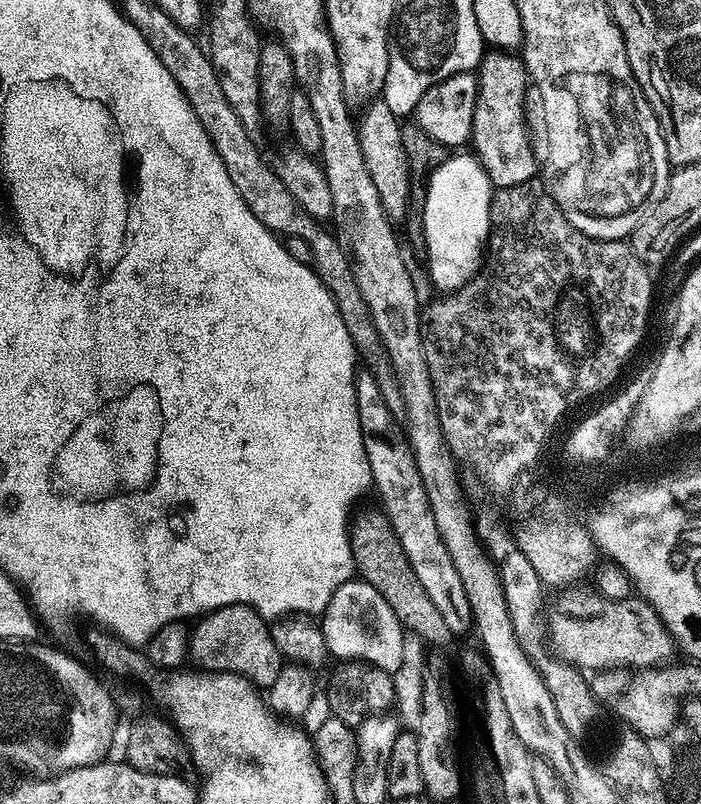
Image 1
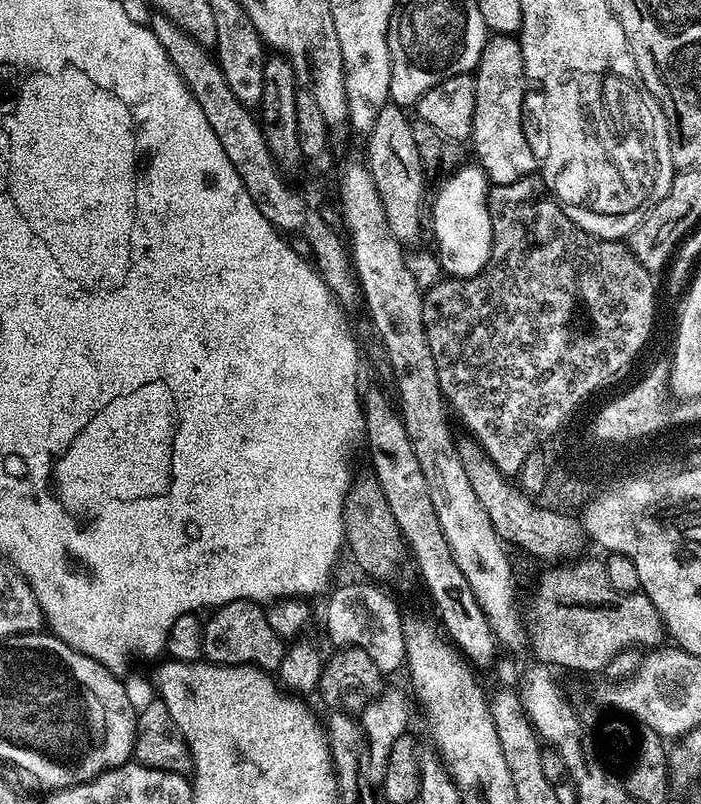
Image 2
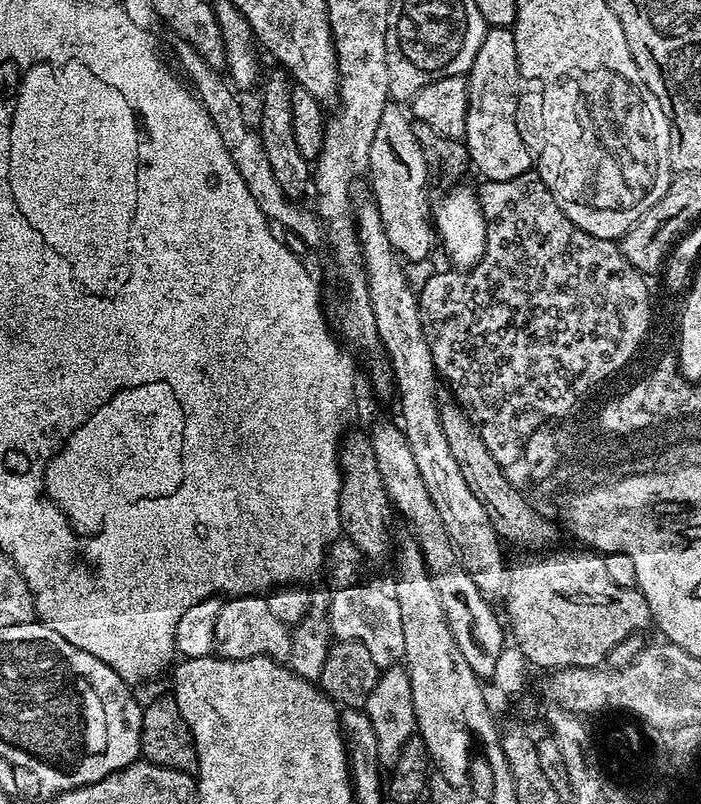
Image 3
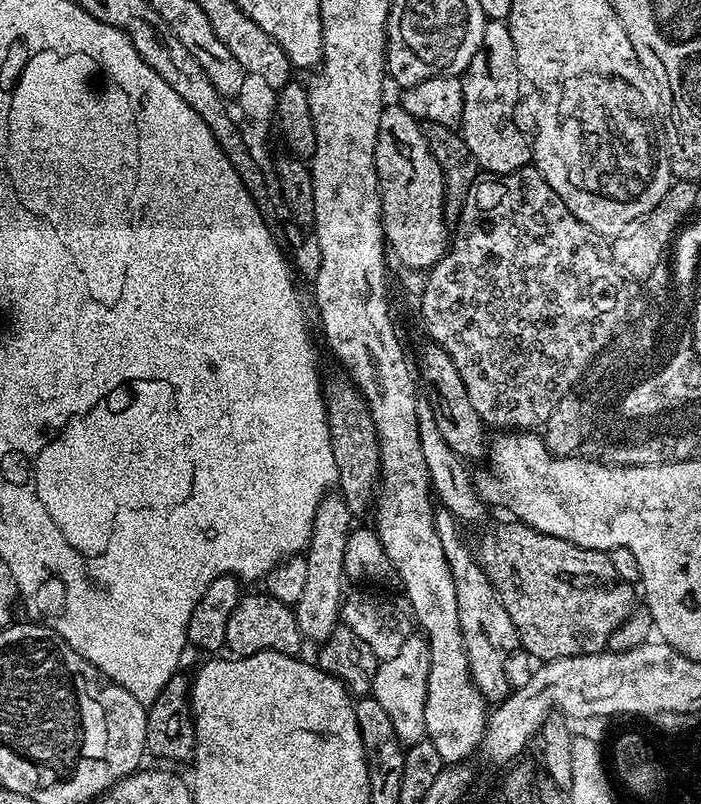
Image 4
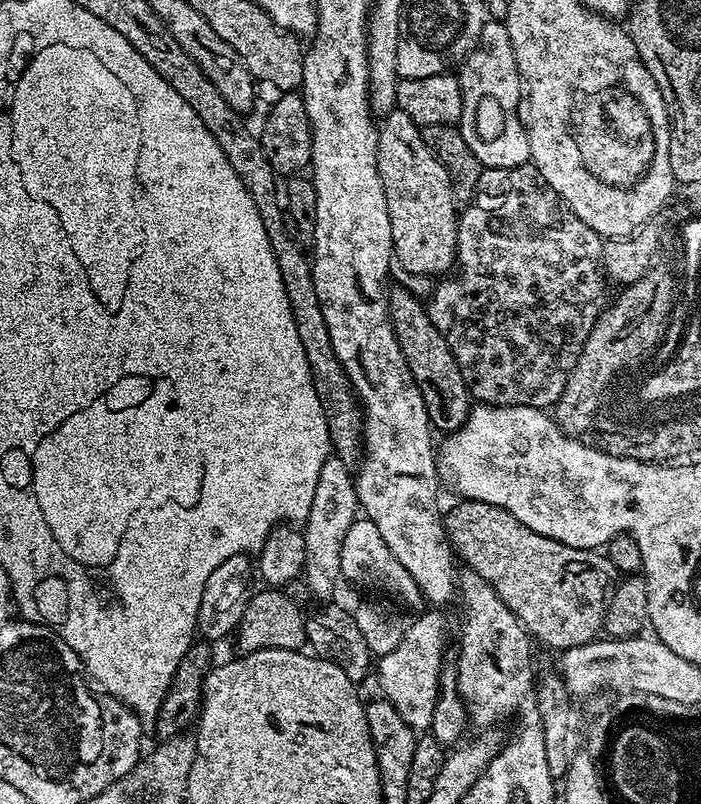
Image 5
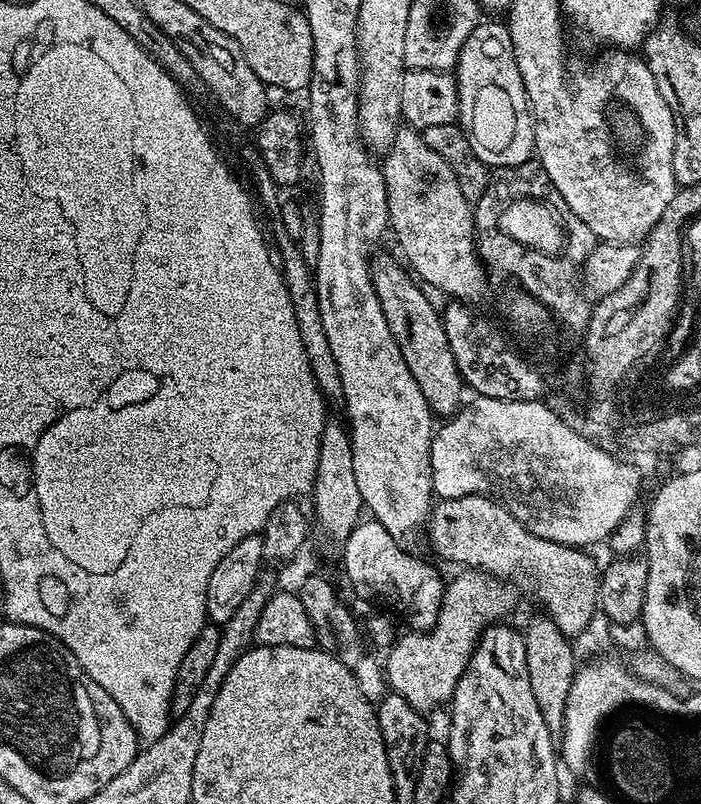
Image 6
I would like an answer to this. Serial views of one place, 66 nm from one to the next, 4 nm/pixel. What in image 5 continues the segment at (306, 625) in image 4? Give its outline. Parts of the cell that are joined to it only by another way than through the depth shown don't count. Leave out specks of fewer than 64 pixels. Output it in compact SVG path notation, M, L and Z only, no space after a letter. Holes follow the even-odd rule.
M334 454L329 455L328 461L322 466L322 474L318 474L318 486L314 486L314 502L310 502L310 514L302 522L306 542L302 580L308 583L308 592L314 599L331 601L331 596L336 592L336 583L341 583L342 541L360 511L353 473Z

